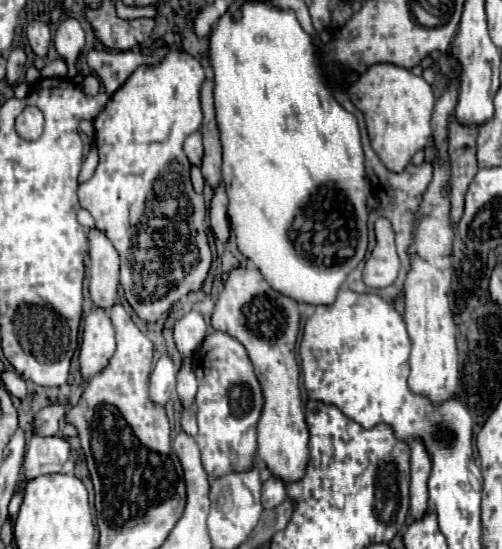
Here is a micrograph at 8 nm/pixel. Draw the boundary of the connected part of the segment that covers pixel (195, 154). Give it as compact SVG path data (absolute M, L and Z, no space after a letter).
M194 132L194 134L190 134L186 138L184 152L186 152L188 160L192 162L192 166L200 166L202 164L202 136L200 136L200 132Z

